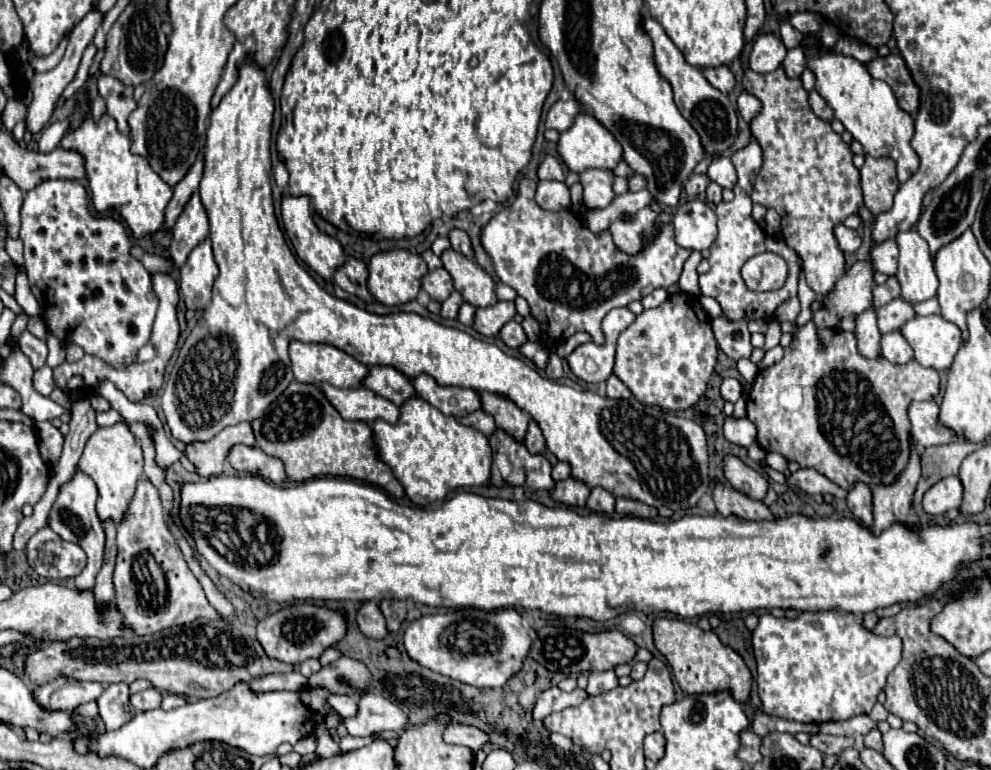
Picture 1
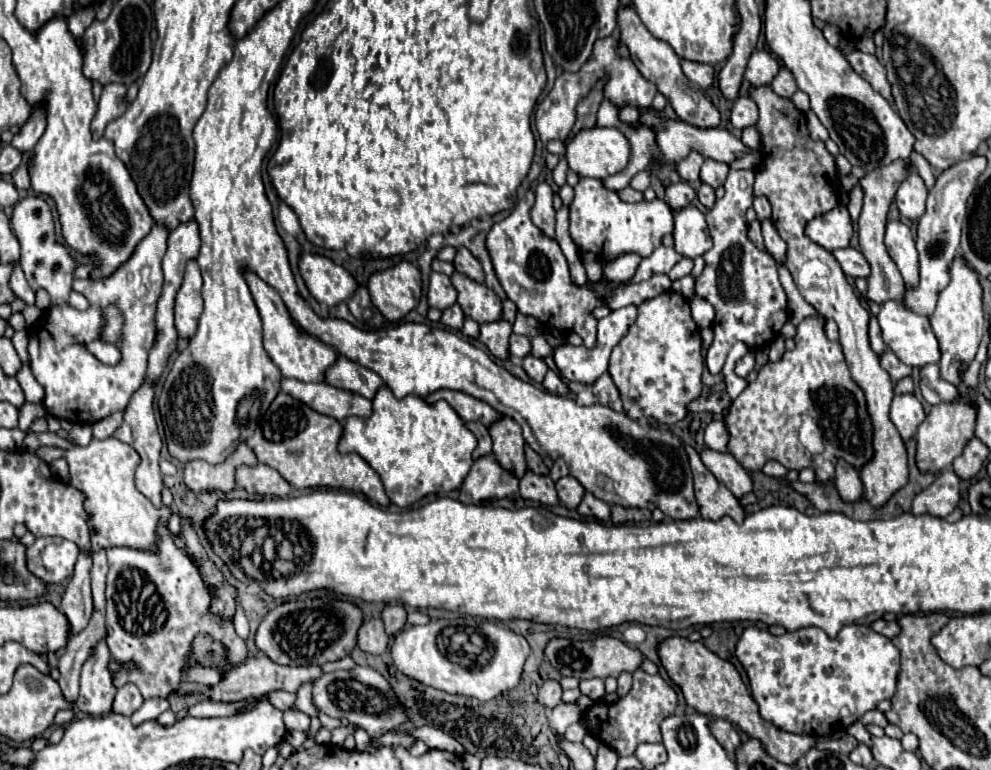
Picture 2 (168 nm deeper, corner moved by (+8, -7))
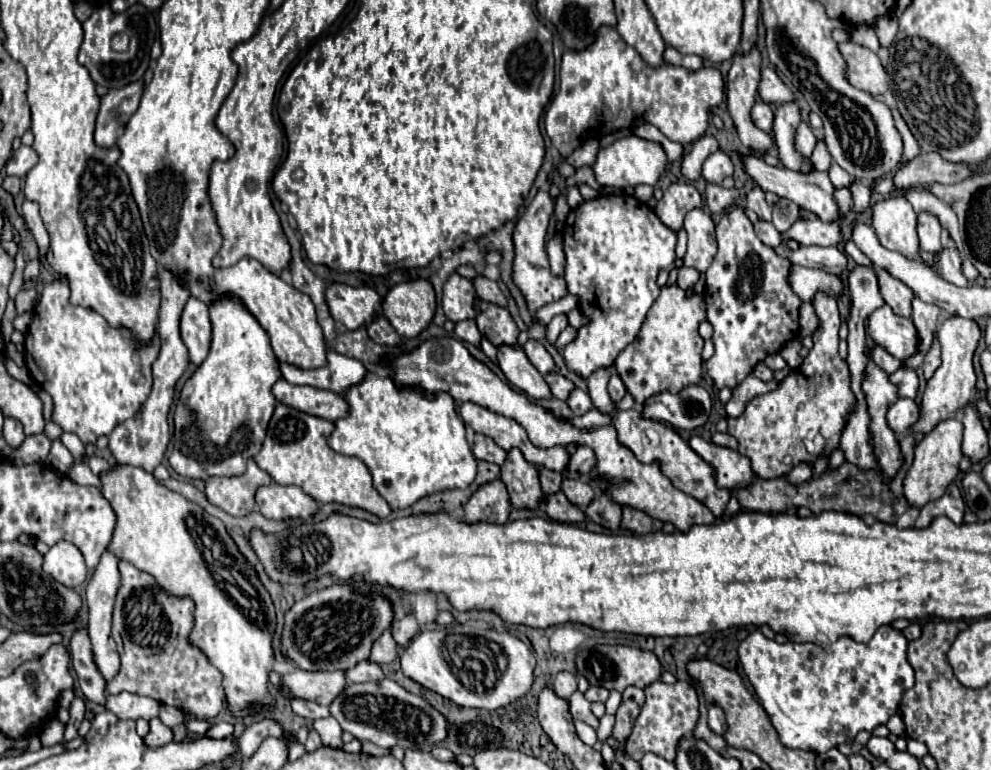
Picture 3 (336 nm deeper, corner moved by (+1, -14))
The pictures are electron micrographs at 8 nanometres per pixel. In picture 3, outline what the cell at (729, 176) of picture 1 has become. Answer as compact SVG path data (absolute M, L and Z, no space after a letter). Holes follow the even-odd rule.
M715 151L711 153L705 163L703 163L703 171L701 175L709 181L709 183L721 183L725 177L733 175L733 161L725 151Z

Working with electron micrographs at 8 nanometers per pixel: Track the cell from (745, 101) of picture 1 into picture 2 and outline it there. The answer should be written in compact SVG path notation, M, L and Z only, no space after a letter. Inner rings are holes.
M738 98L732 106L732 116L730 116L734 128L746 128L754 126L758 122L758 106L752 98Z

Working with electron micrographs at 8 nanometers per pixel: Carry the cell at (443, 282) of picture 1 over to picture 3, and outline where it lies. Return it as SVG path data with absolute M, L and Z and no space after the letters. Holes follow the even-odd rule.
M453 273L443 285L443 311L451 321L475 319L479 309L475 309L475 287L469 279Z

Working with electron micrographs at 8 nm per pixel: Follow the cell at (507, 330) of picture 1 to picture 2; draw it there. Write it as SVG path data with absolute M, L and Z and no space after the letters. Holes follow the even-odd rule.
M512 334L510 336L510 354L514 358L524 358L528 352L530 352L530 338Z

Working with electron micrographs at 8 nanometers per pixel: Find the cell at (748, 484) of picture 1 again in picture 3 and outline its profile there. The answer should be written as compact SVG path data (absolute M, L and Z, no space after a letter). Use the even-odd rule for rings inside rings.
M693 435L687 443L707 463L713 463L713 469L717 471L717 485L719 487L733 489L733 483L745 483L745 479L753 479L749 459L745 459L737 451L715 445L713 441L705 441L699 435Z

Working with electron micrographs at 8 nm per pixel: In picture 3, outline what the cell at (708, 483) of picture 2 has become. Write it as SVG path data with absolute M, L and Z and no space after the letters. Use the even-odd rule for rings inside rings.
M613 365L611 367L603 367L603 369L597 369L593 375L589 375L587 379L587 387L589 387L589 397L593 401L593 407L603 413L603 415L609 415L611 417L611 425L617 429L617 435L619 435L619 443L627 449L633 451L633 455L641 461L641 463L659 463L663 475L667 475L671 479L671 483L685 491L687 495L693 495L697 501L705 503L711 513L715 517L721 517L723 515L723 509L731 497L731 493L727 489L719 489L715 485L715 471L713 467L701 459L691 447L687 441L683 441L677 431L665 427L663 423L659 421L653 421L653 419L641 419L639 415L639 409L619 409L615 405L615 401L609 397L607 393L607 383L609 383L609 377L611 377L611 371L613 371Z

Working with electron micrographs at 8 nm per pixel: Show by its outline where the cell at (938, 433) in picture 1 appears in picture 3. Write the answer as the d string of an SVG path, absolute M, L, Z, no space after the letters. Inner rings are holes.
M897 399L887 411L887 425L895 435L907 435L909 427L917 421L919 407L913 399Z

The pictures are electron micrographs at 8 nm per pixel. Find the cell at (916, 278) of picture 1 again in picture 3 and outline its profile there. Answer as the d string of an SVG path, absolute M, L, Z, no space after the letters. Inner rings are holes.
M891 197L877 201L871 207L873 229L883 247L891 251L901 251L903 255L919 255L917 239L917 213L905 197Z

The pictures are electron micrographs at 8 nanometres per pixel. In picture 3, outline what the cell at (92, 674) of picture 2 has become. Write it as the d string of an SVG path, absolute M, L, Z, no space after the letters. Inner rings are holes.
M109 549L101 555L99 565L95 567L89 583L87 583L87 603L89 603L89 639L93 645L93 653L95 653L95 663L101 671L101 675L109 681L113 679L113 675L117 675L117 647L113 643L111 637L111 613L113 613L113 603L115 603L115 595L119 589L119 569L117 569L119 557L115 553L111 553Z

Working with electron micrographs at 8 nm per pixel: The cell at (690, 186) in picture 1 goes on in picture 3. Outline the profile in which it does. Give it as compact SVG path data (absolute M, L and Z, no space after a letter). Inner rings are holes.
M671 183L657 203L655 213L669 229L679 231L683 227L685 215L693 207L701 207L699 191L691 183Z

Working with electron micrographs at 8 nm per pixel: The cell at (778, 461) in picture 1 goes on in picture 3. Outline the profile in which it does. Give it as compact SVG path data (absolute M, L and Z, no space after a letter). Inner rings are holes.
M799 463L799 465L795 465L791 469L791 473L787 475L787 479L793 479L793 483L803 483L811 475L813 475L813 465L811 463Z

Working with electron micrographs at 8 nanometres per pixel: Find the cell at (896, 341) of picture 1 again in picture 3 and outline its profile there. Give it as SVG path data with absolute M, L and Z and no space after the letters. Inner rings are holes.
M899 367L889 377L889 381L897 387L899 397L903 397L903 399L915 399L915 395L917 395L917 373L915 371L909 371L907 367Z

